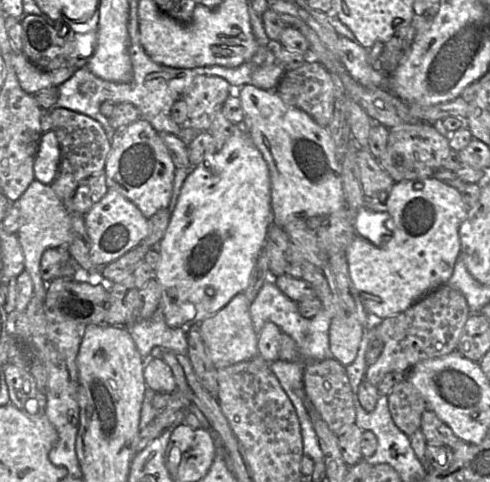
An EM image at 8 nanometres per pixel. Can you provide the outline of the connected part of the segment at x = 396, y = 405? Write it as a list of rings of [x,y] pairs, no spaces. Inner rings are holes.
[[[404,377],[387,394],[388,409],[396,426],[408,437],[421,427],[422,413],[427,404],[419,391]]]

